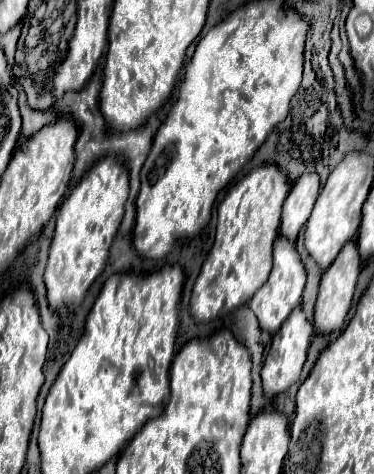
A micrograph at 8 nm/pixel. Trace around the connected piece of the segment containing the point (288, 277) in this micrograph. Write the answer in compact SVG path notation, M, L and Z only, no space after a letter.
M279 235L275 245L273 245L273 269L271 269L271 275L269 275L267 283L249 301L249 307L255 313L255 317L259 321L259 327L263 331L273 335L281 327L281 323L289 317L289 313L297 305L301 305L301 293L303 293L303 287L305 287L305 279L307 279L307 273L305 273L305 267L301 263L301 257L299 257L299 253L295 249L295 243L285 239L283 235Z

